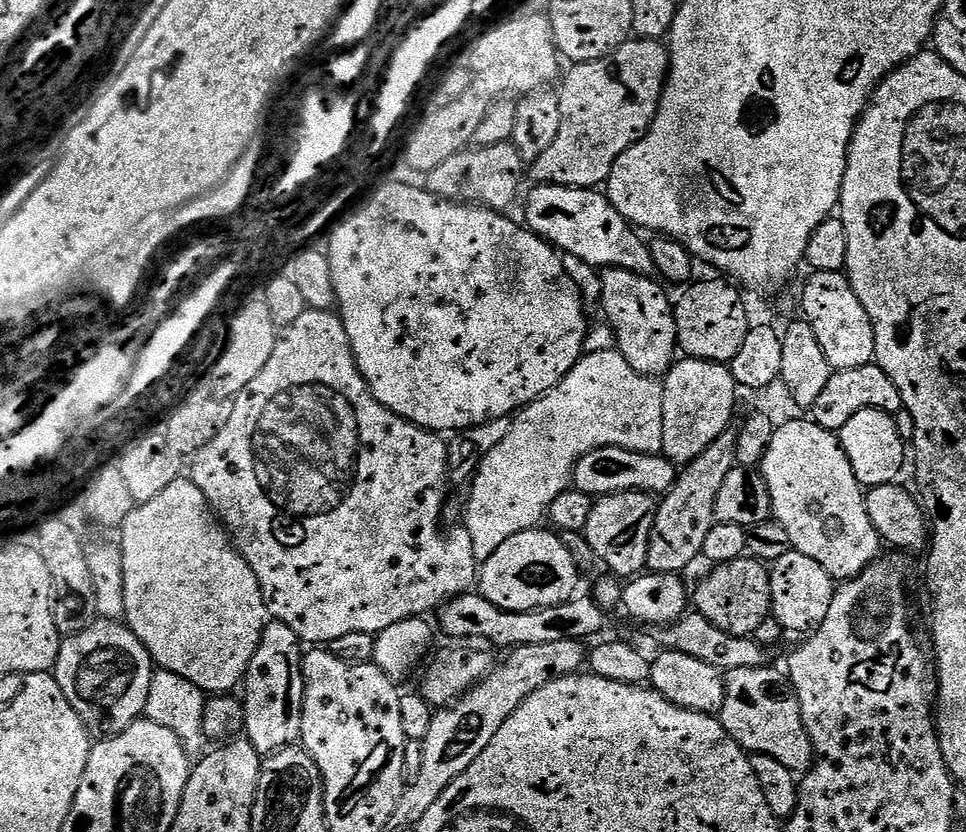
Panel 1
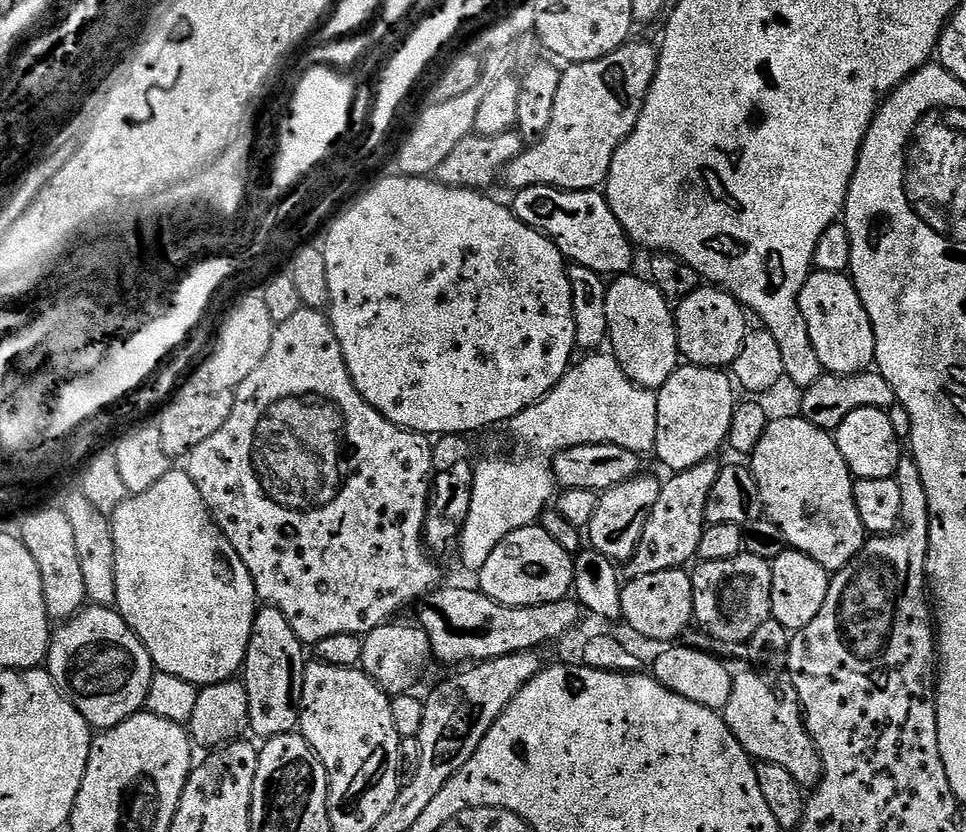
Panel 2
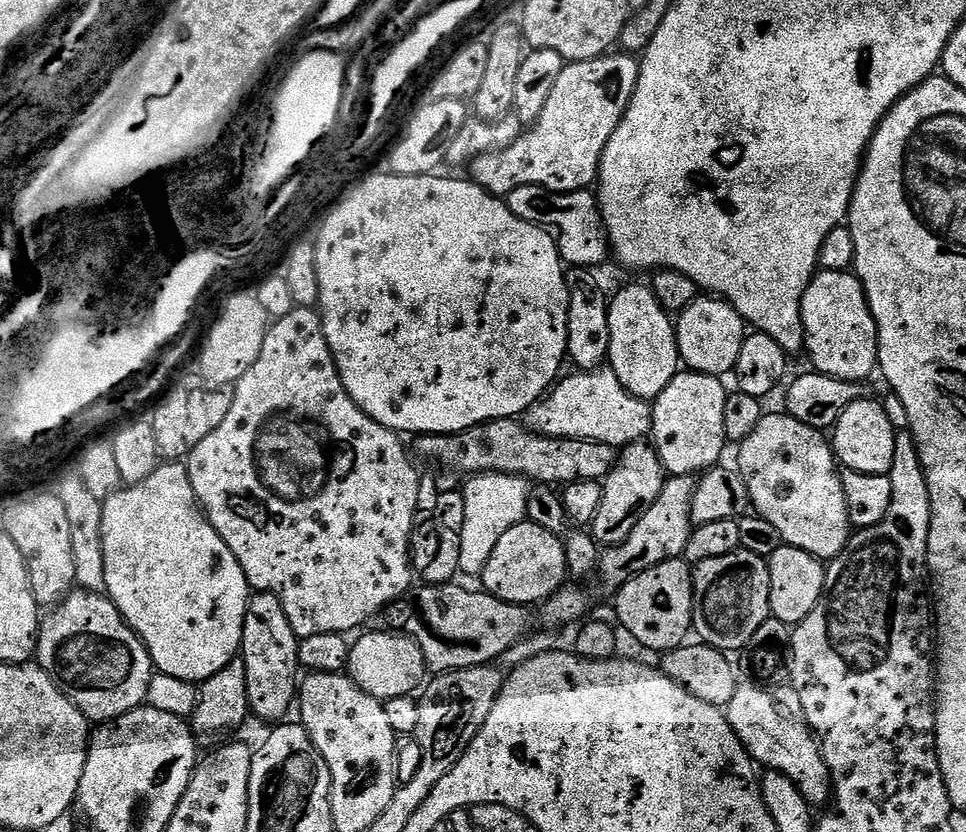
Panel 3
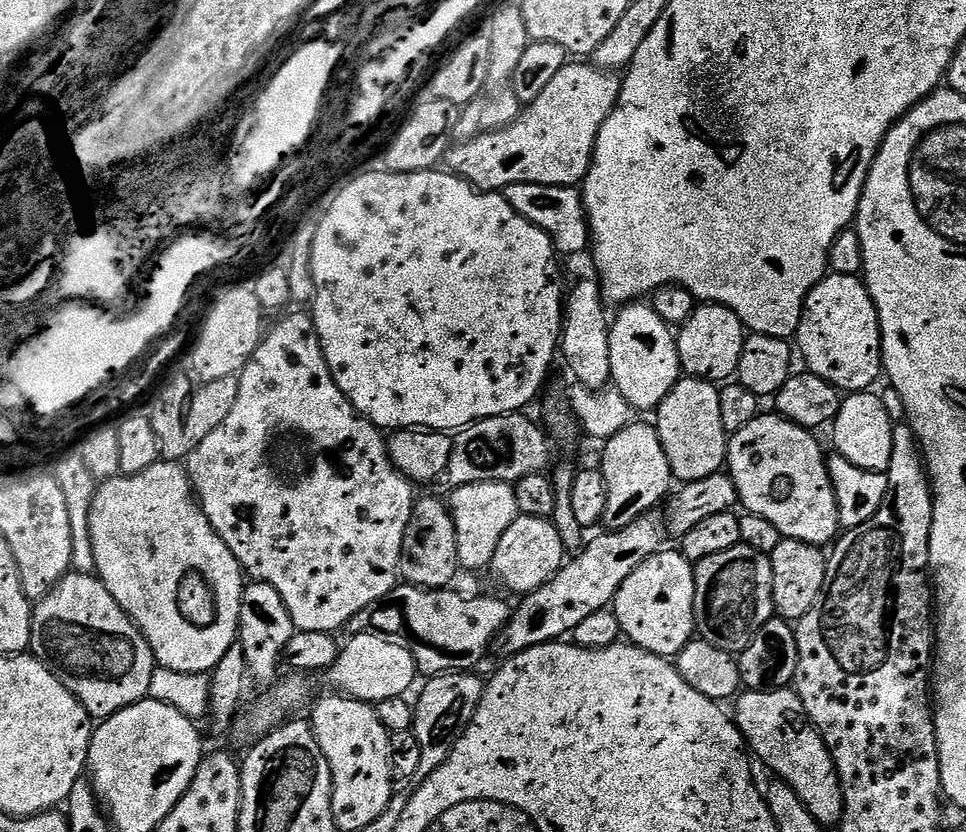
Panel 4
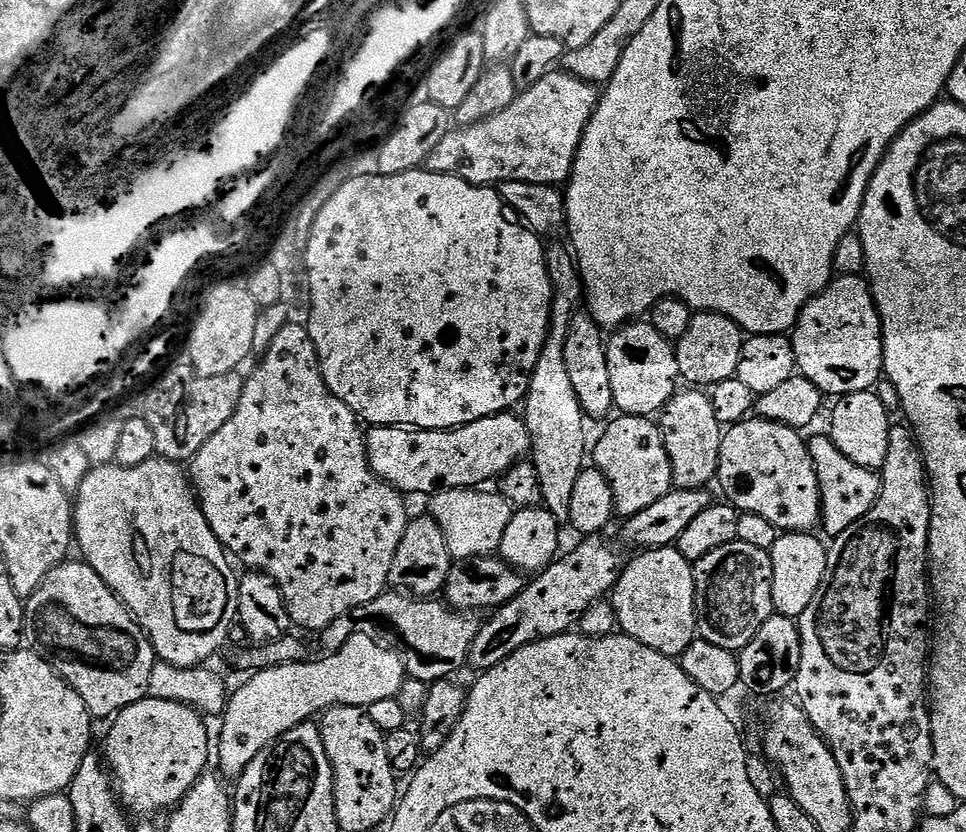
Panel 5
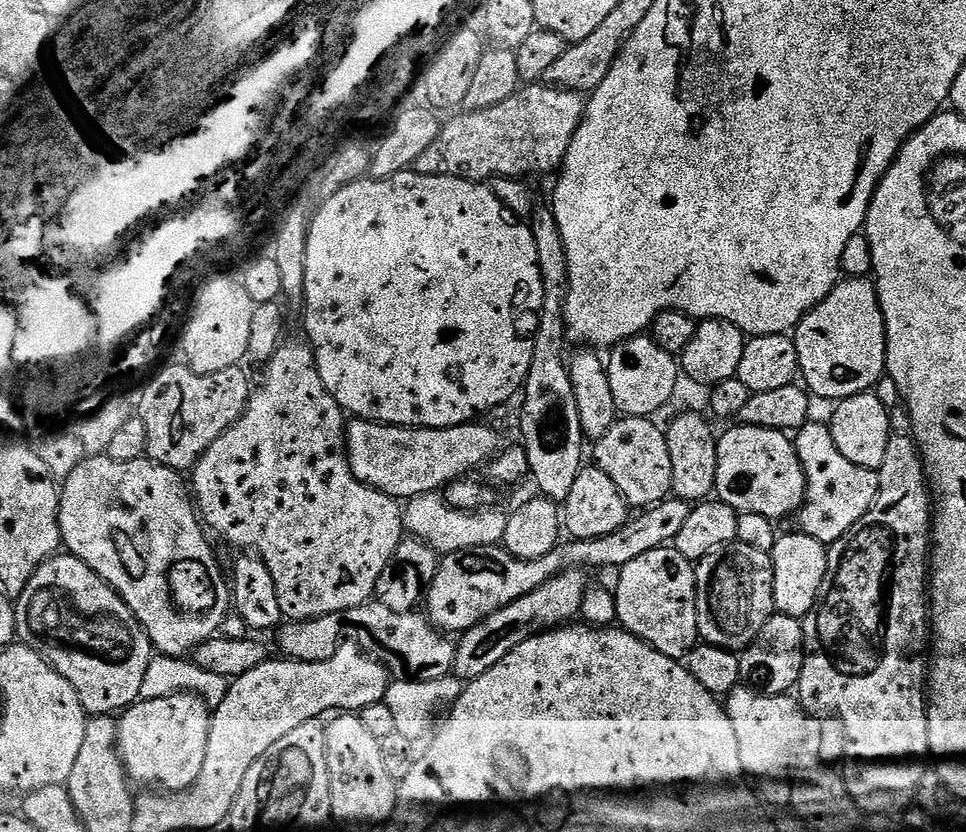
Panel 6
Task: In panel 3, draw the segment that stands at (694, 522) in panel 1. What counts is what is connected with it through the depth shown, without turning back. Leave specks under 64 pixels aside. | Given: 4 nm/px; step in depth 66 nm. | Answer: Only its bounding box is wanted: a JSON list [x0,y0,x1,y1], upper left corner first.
[598,476,696,589]

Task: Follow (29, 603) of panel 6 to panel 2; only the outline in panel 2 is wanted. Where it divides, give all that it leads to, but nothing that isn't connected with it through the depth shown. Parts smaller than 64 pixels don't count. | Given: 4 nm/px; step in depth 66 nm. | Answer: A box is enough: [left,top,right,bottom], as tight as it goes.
[46,606,154,730]

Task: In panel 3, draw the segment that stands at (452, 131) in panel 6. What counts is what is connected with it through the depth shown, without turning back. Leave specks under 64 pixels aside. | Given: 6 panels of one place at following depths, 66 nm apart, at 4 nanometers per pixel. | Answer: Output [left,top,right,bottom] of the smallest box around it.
[471,55,640,198]

